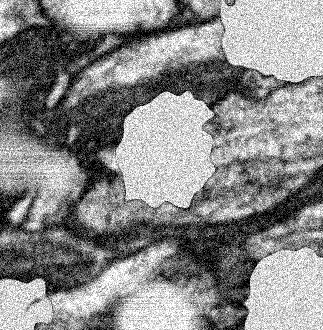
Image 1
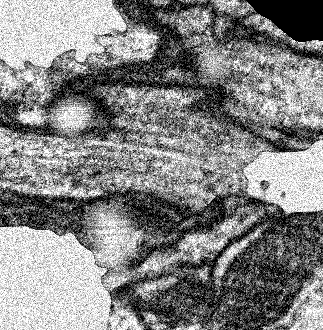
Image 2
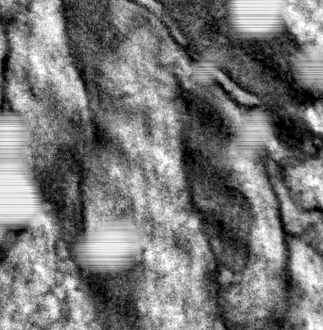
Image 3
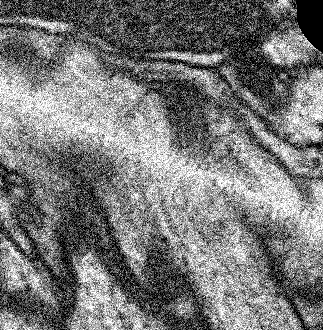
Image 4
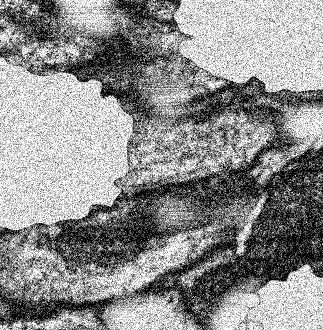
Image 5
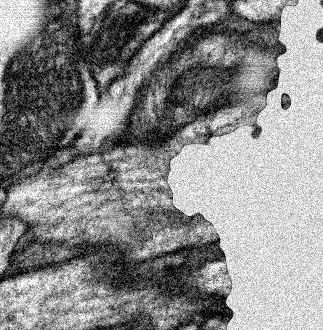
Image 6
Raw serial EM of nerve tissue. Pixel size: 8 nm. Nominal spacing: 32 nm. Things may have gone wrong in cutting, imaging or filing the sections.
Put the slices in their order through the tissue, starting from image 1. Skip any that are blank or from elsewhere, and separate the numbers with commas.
1, 5, 3, 4, 2, 6

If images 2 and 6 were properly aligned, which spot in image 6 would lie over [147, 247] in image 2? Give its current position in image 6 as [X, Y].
[139, 104]

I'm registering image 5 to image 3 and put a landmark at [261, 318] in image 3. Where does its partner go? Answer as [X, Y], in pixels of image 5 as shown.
[12, 274]

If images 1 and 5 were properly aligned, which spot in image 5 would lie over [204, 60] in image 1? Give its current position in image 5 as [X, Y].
[96, 262]

